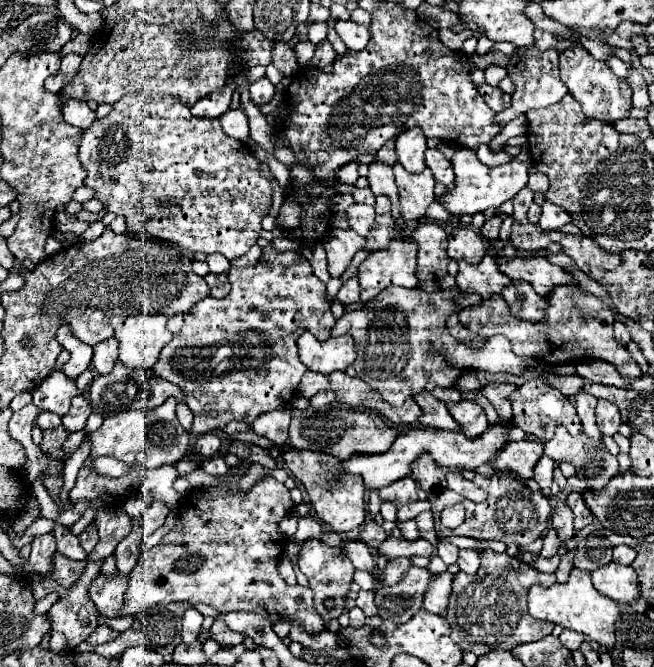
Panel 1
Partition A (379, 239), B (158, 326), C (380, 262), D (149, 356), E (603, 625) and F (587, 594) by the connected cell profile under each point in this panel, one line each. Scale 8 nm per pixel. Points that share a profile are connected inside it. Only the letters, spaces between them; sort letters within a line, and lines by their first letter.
A
B D
C
E F

